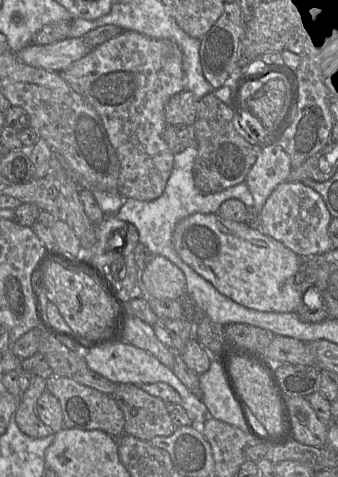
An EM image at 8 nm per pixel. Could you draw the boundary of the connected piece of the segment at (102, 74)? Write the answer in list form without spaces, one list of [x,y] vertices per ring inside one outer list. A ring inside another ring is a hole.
[[[122,31],[59,73],[69,87],[95,109],[102,120],[120,163],[120,195],[140,201],[151,201],[160,197],[174,163],[174,154],[162,137],[167,126],[164,106],[171,96],[185,90],[182,52],[179,46],[170,40],[153,39],[135,31]]]

